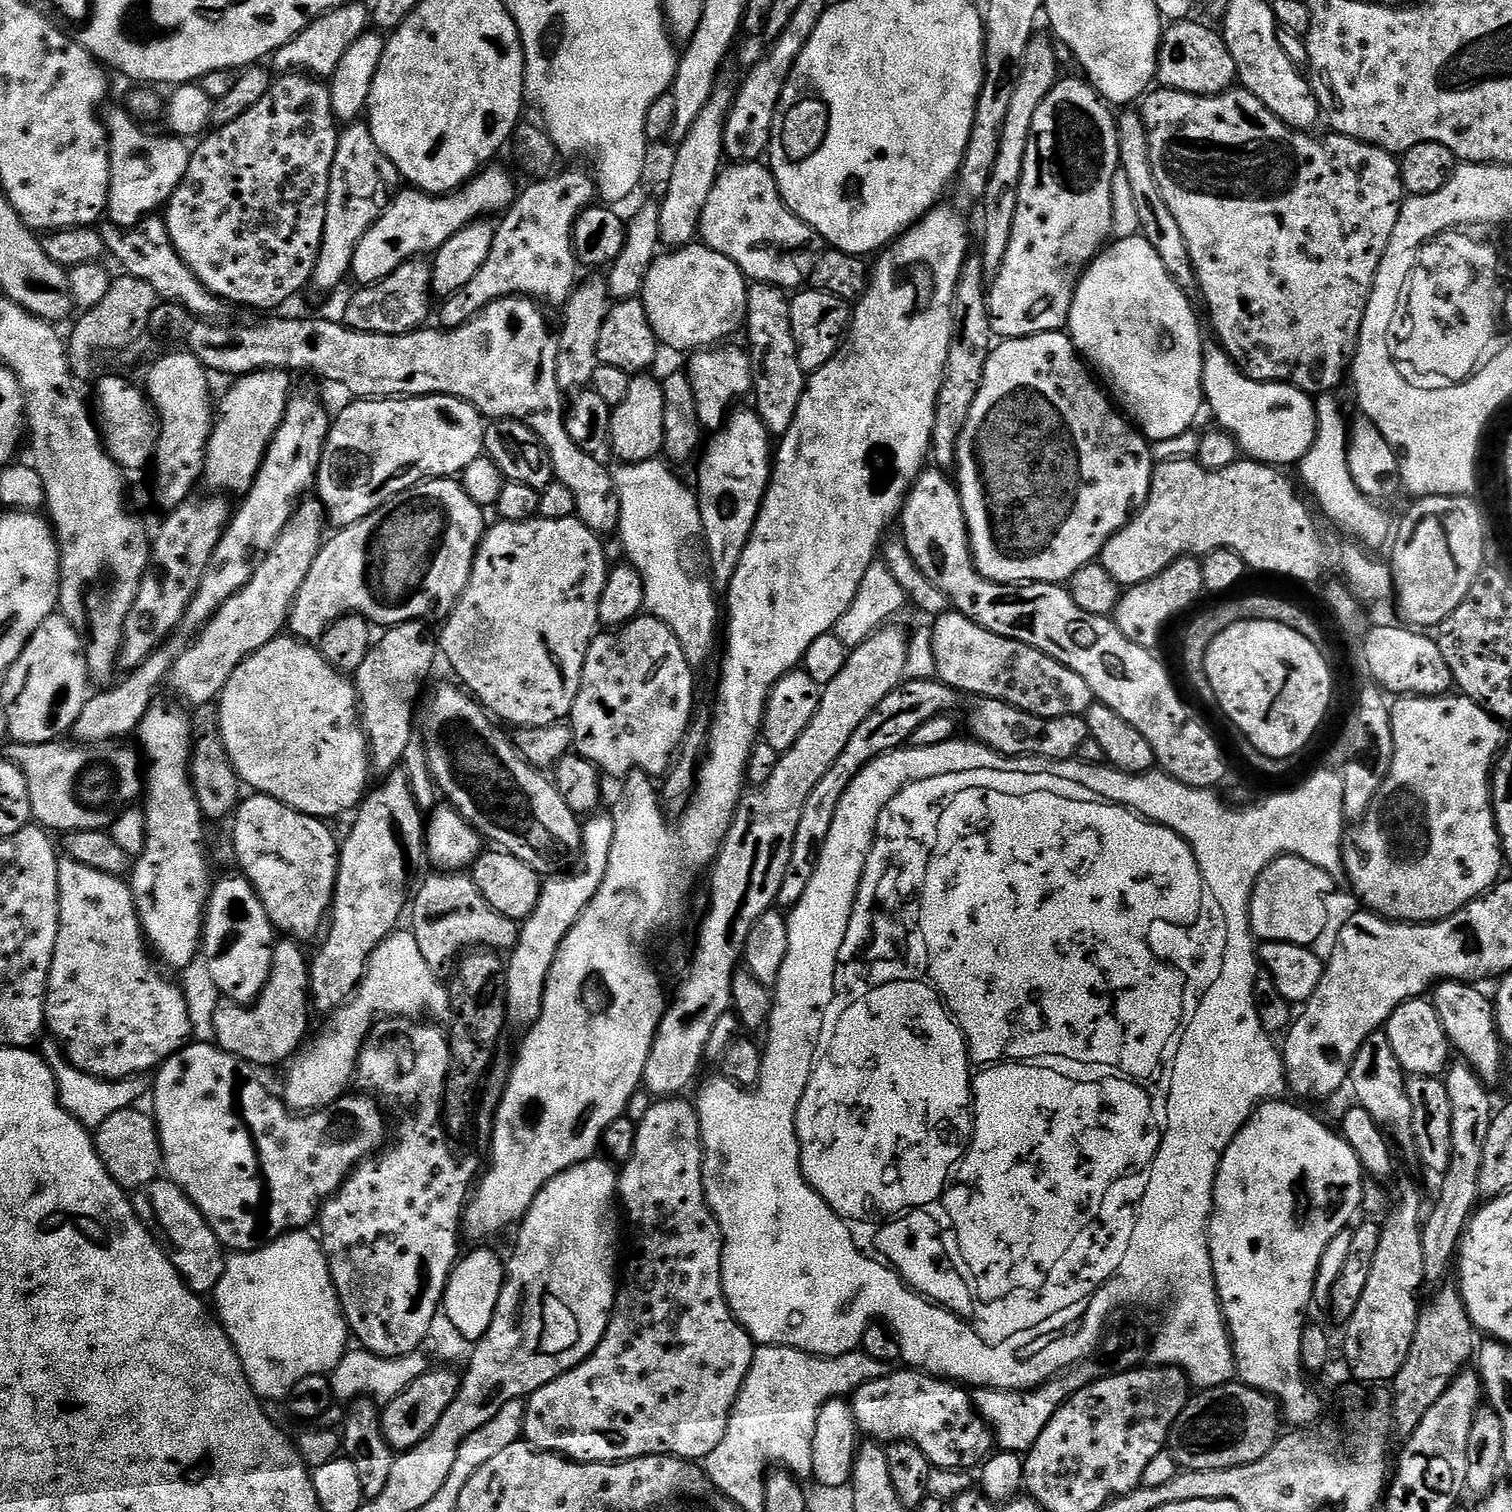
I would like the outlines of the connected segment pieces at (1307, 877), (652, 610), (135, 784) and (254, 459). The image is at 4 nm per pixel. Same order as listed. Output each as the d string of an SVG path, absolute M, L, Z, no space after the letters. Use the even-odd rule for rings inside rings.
M1280 856L1274 862L1270 862L1266 866L1266 870L1262 870L1262 874L1256 880L1256 885L1252 891L1252 901L1248 903L1248 922L1252 926L1253 937L1260 942L1269 940L1270 942L1290 942L1291 944L1306 944L1309 946L1315 945L1315 940L1328 928L1328 899L1332 896L1332 884L1334 884L1334 878L1329 872L1297 856Z
M654 459L644 460L640 464L624 464L620 466L619 472L617 470L614 486L621 513L618 537L623 543L625 559L643 580L643 609L670 626L671 632L682 646L688 664L699 668L707 660L714 642L718 610L715 595L704 594L685 566L684 553L690 542L703 535L699 497L693 491L691 493L667 466L670 467L665 461Z
M124 742L82 744L7 745L7 759L22 770L30 790L33 817L53 833L67 834L78 830L111 829L112 821L125 808L135 805L142 796L142 760Z
M265 370L250 372L247 376L233 379L229 383L232 385L225 390L221 400L219 397L214 408L212 437L208 439L208 450L204 458L203 483L208 483L216 492L240 492L240 494L252 487L252 481L260 472L260 465L264 463L264 455L268 453L270 442L286 414L286 406L293 391L292 380L293 377L283 370Z

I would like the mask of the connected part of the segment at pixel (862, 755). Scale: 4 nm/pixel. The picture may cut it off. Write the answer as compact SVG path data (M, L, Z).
M908 678L893 692L886 694L886 698L878 702L874 714L870 714L870 718L866 718L866 722L862 722L862 726L858 726L854 734L850 734L850 742L846 742L842 754L838 754L834 766L826 770L826 775L818 782L818 786L810 790L810 798L806 798L806 806L802 806L802 818L798 818L798 830L794 830L794 846L790 854L790 862L782 878L782 886L778 886L778 898L775 902L777 909L791 910L800 901L802 894L806 894L806 886L810 886L810 878L814 878L814 870L818 870L818 858L822 854L822 846L826 846L830 826L834 826L834 814L838 810L838 802L842 802L842 794L846 794L850 782L858 778L860 770L870 761L907 745L914 730L918 730L922 722L951 713L950 710L955 706L956 700L958 700L956 691L941 684L935 678L929 680Z

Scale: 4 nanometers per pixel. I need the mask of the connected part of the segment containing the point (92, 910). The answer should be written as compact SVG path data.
M64 858L60 860L58 866L58 902L60 903L60 925L48 975L48 993L44 996L44 1022L51 1039L60 1045L64 1056L75 1068L91 1076L97 1076L99 1080L126 1080L134 1076L144 1076L148 1074L148 1071L151 1073L159 1069L160 1065L193 1039L192 1016L188 1013L188 1000L184 997L183 990L178 985L171 984L166 977L159 976L155 966L152 965L153 957L146 947L144 932L140 929L140 919L136 914L131 887L121 877L111 876L102 870L90 870L90 866L82 866L82 862Z

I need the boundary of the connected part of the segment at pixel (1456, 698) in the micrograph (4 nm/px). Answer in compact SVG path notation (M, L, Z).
M1459 694L1443 696L1406 696L1397 699L1391 705L1392 737L1394 738L1394 758L1390 770L1372 800L1366 815L1355 825L1356 833L1352 840L1356 843L1356 852L1344 852L1343 875L1348 875L1352 883L1352 892L1361 900L1363 907L1378 916L1385 916L1393 922L1405 924L1432 924L1436 920L1445 920L1458 910L1462 910L1471 900L1483 896L1489 888L1496 887L1501 879L1500 867L1506 864L1504 849L1500 846L1500 835L1496 829L1496 815L1492 813L1492 770L1506 743L1505 725L1486 710L1482 710L1472 700Z

